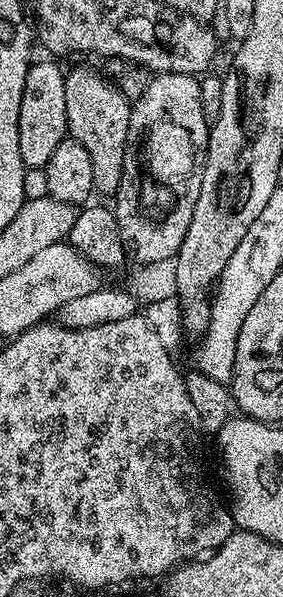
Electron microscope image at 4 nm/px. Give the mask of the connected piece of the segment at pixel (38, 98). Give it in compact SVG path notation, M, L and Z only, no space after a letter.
M33 62L26 77L26 89L22 89L22 109L18 117L18 149L22 149L25 168L48 166L54 149L68 135L66 121L66 89L63 70L59 71L52 63Z

